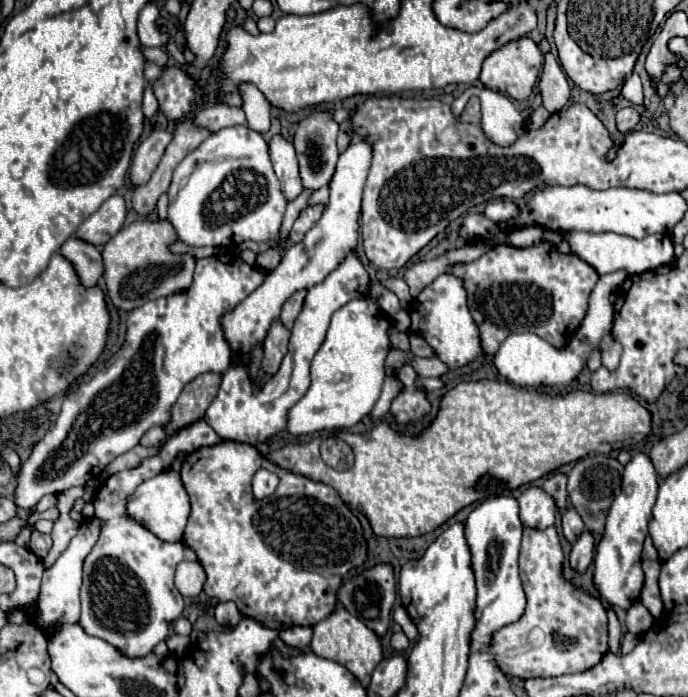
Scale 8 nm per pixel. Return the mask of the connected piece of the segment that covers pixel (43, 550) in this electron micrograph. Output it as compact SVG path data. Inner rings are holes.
M33 531L31 535L31 543L29 543L29 549L37 555L37 557L45 557L51 549L51 535L45 535L45 533L39 533L39 531Z

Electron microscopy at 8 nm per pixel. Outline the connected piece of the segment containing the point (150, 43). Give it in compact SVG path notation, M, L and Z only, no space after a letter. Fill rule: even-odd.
M147 5L139 15L139 39L145 47L165 47L169 41L169 33L163 33L157 25L159 7Z

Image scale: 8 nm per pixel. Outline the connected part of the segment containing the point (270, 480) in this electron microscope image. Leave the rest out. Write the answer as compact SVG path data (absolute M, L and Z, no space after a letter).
M265 469L257 471L255 477L253 477L253 495L255 495L255 499L263 499L263 497L271 495L277 489L277 483L279 483L279 477L275 473L269 473Z

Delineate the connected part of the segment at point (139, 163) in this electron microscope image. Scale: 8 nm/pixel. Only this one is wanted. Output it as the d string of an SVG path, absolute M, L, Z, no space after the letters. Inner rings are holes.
M155 129L139 145L139 149L135 151L135 157L133 157L133 165L131 165L131 181L135 185L147 183L147 179L155 171L157 163L161 161L163 153L165 153L165 147L169 145L171 139L173 139L171 131L159 131L159 129Z

